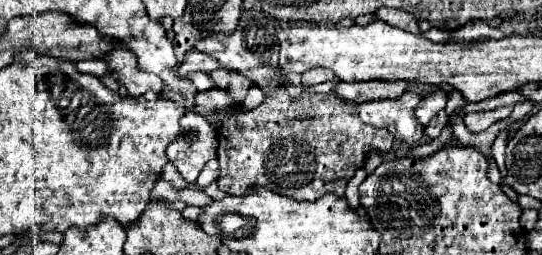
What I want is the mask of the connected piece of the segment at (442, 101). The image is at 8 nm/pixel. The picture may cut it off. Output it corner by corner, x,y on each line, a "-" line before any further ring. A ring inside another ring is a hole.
435,91
421,99
421,103
415,109
415,115
423,125
427,125
429,119
433,119
441,109
445,109
445,105
447,105
447,93

